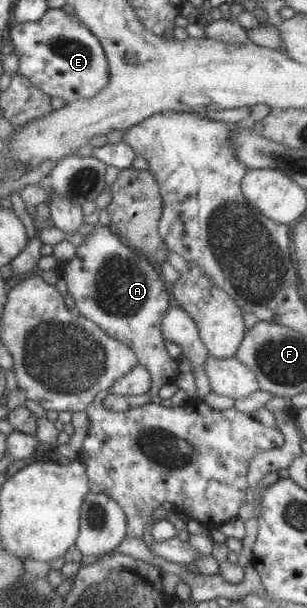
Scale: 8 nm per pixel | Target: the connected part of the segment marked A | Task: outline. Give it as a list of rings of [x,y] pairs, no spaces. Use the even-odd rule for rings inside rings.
[[[97,224],[90,234],[84,236],[82,243],[75,247],[75,251],[75,256],[64,262],[64,268],[61,271],[57,271],[58,278],[66,283],[67,293],[74,301],[74,311],[86,320],[97,324],[108,336],[127,345],[136,356],[138,365],[144,367],[151,378],[151,385],[146,392],[140,395],[107,394],[101,403],[112,412],[124,412],[141,404],[149,403],[150,398],[156,396],[163,384],[172,382],[179,374],[177,359],[170,358],[167,354],[160,330],[162,317],[170,308],[167,289],[161,282],[156,268],[147,261],[146,256],[136,249],[125,246],[111,226]]]

